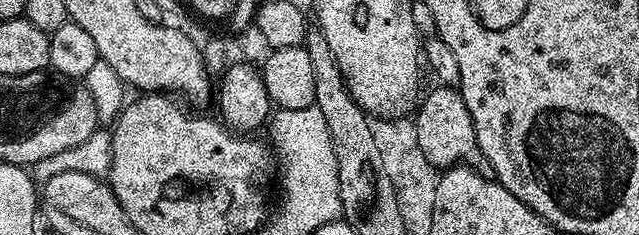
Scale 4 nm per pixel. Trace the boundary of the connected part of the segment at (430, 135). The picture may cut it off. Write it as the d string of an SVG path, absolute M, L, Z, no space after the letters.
M434 87L434 90L425 97L426 94L417 106L416 114L418 113L418 117L413 118L414 130L420 143L420 151L424 151L424 155L435 167L453 167L463 164L470 166L471 169L485 170L487 168L486 159L478 145L476 127L472 123L472 115L468 111L468 107L462 101L461 92L454 87Z

